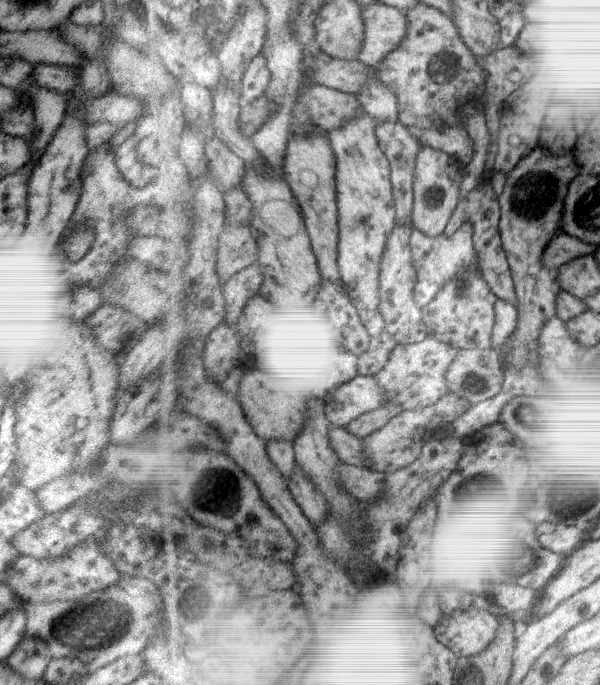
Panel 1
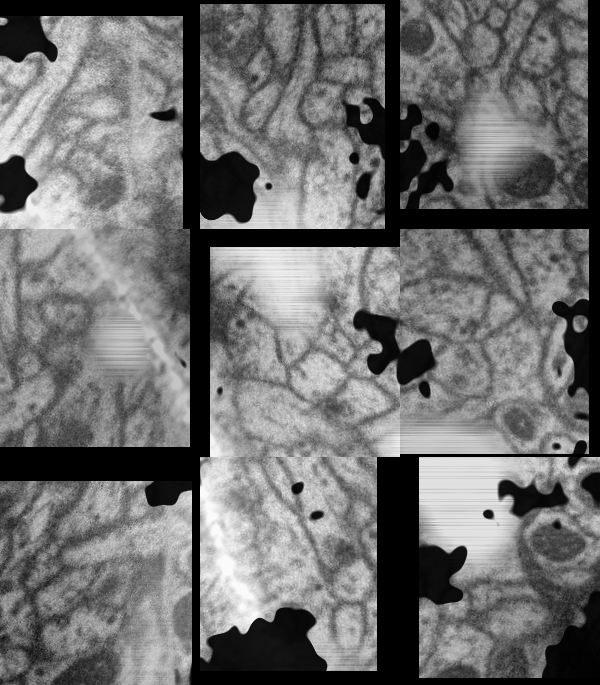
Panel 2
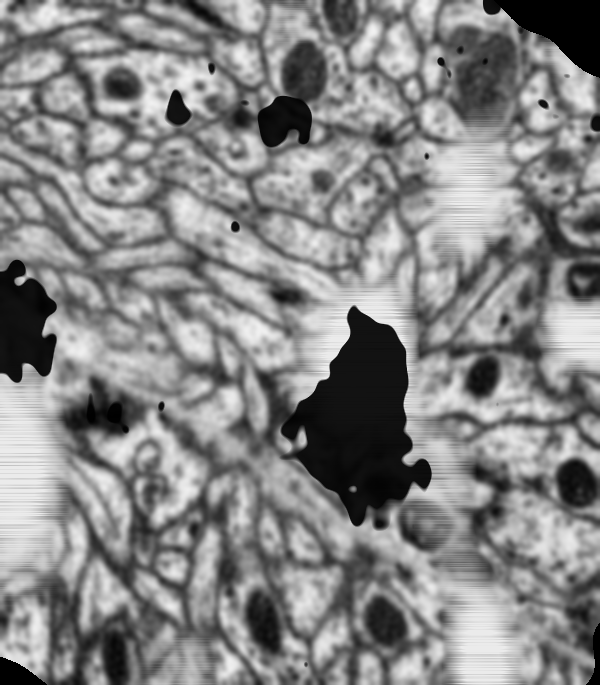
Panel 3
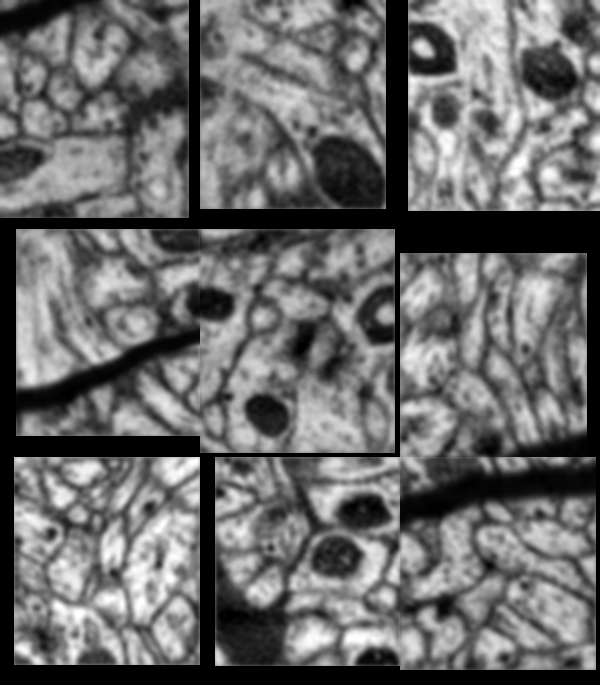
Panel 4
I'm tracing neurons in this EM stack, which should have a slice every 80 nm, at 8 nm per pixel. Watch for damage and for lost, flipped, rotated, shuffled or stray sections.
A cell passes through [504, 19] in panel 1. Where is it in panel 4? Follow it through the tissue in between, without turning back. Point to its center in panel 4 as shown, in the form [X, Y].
[94, 497]

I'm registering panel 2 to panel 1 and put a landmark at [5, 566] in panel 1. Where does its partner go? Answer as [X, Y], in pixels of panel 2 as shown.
[12, 621]

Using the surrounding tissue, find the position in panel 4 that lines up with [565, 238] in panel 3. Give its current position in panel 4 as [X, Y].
[306, 514]

